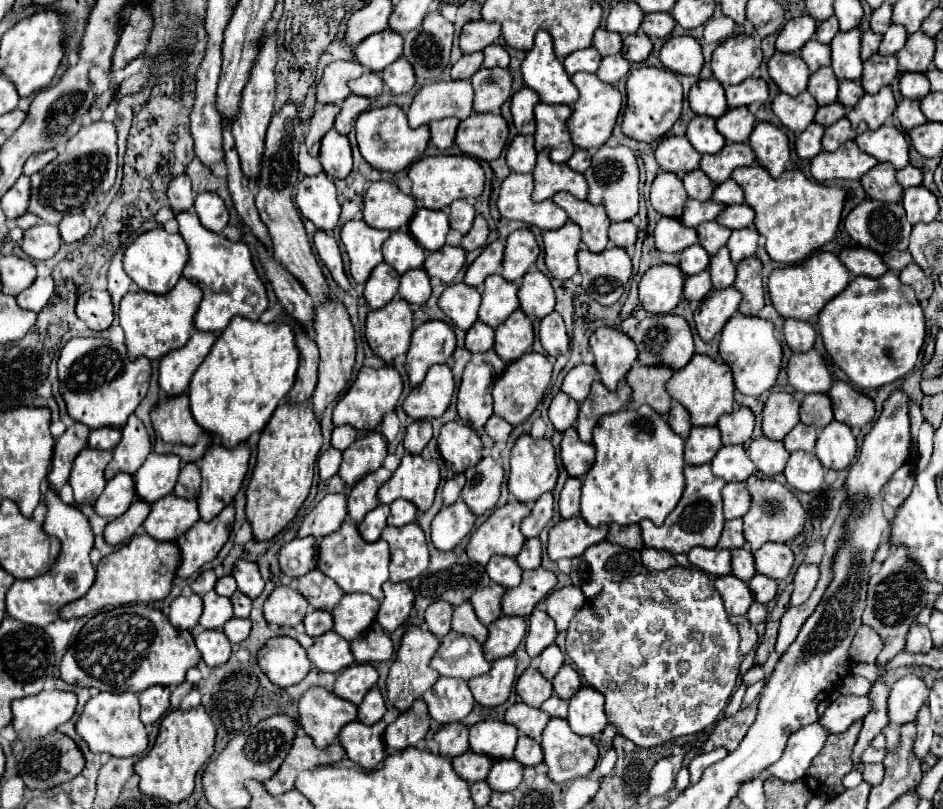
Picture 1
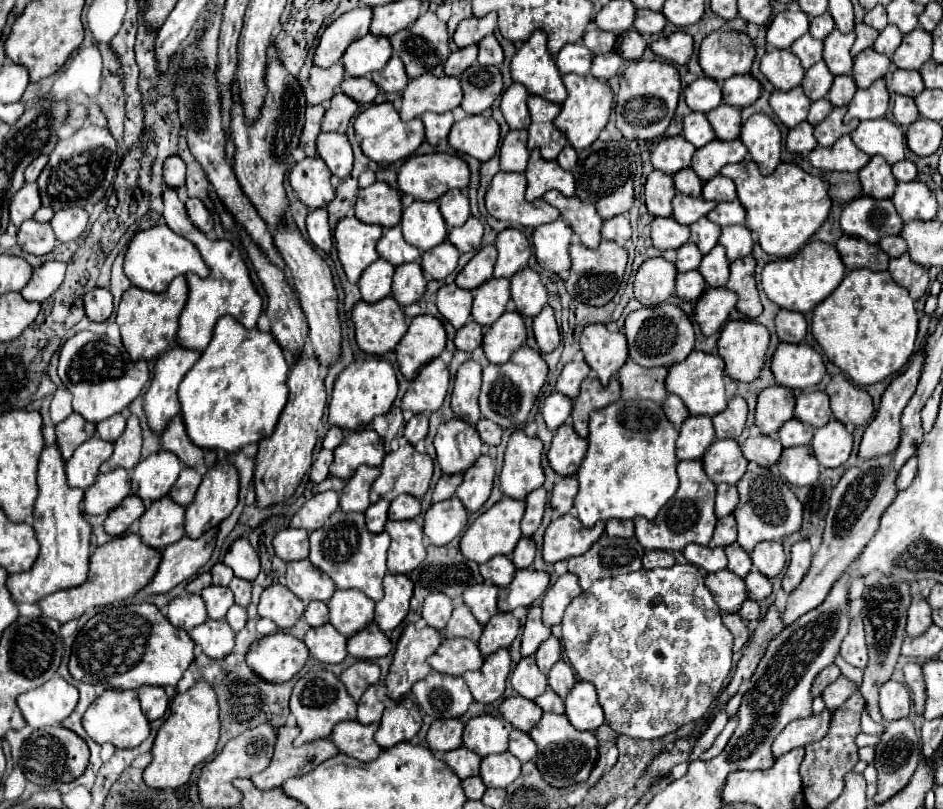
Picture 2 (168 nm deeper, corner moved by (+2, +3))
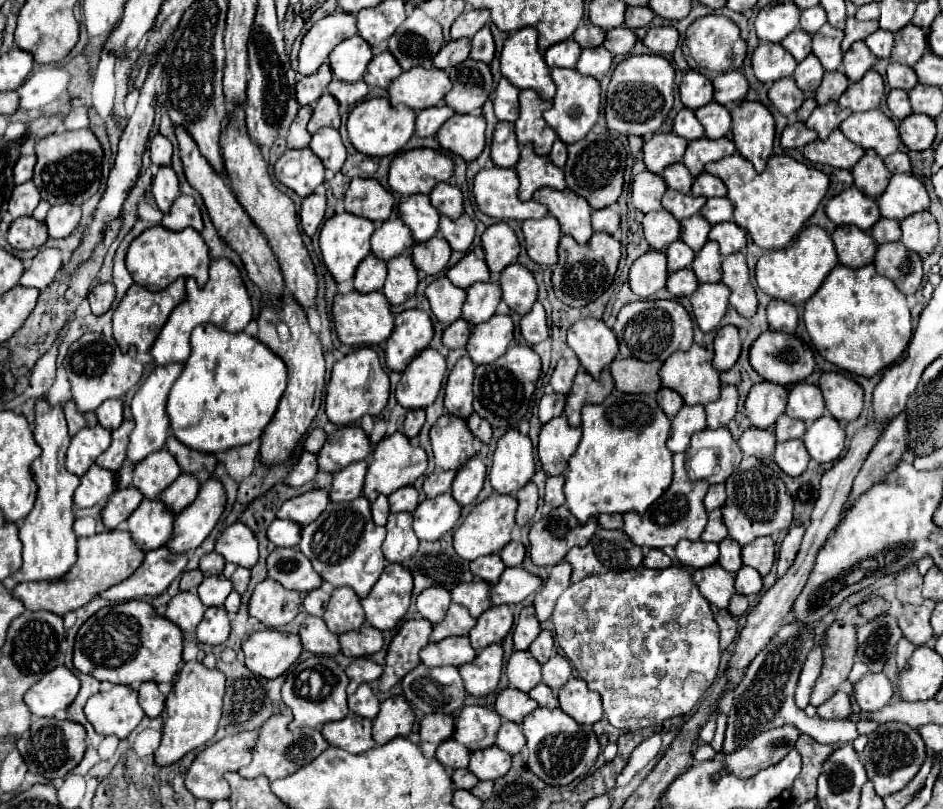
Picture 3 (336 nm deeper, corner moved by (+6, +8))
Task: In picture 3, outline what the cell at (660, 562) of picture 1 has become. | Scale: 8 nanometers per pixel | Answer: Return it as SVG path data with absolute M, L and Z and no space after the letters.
M654 548L654 550L646 550L646 556L644 556L644 566L648 568L656 568L656 570L662 570L662 568L668 568L672 564L670 556L664 554L662 550Z

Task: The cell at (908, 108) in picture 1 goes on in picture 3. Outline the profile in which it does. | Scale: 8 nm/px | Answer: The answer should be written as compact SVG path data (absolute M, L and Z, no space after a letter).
M890 90L888 98L886 98L886 104L892 112L894 118L898 120L904 120L906 116L912 114L912 108L910 108L910 100L908 100L908 94L902 92L902 90Z

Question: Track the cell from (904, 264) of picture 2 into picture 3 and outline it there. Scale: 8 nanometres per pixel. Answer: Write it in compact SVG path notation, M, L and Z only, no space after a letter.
M900 242L880 244L874 266L880 276L890 278L896 288L910 296L916 294L922 284L922 260L916 252L906 250Z

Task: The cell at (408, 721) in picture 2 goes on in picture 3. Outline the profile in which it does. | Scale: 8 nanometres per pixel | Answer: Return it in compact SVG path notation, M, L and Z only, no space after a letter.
M392 696L380 704L380 712L374 720L372 736L376 744L386 744L392 738L408 736L414 724L414 712L404 696Z

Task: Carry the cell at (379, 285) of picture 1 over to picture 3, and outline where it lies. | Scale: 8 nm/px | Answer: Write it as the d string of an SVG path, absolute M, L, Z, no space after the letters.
M368 254L362 260L362 264L356 268L354 288L362 294L368 294L380 290L384 286L384 278L386 278L386 262Z

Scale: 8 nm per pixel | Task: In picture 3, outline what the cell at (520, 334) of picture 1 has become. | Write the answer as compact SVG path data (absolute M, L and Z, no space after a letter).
M492 316L488 322L472 326L466 352L474 364L490 364L498 360L514 338L510 316Z

